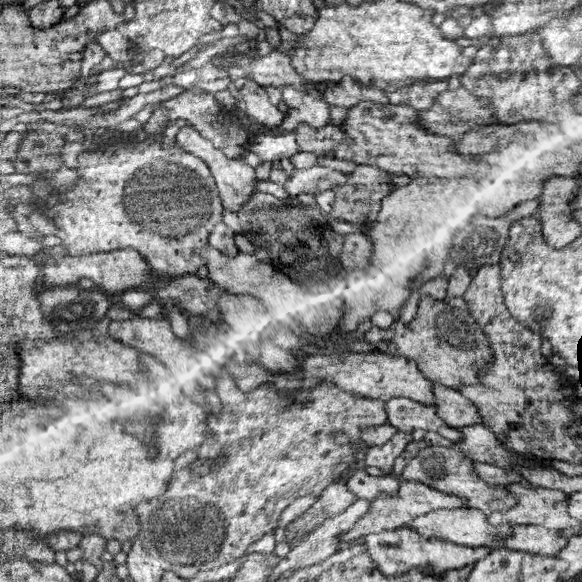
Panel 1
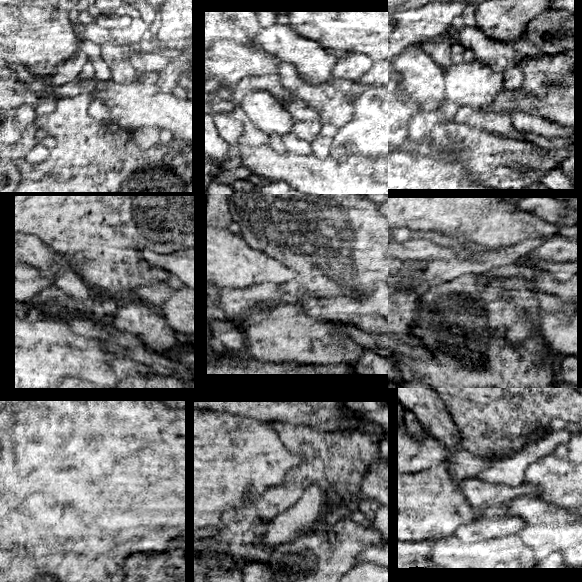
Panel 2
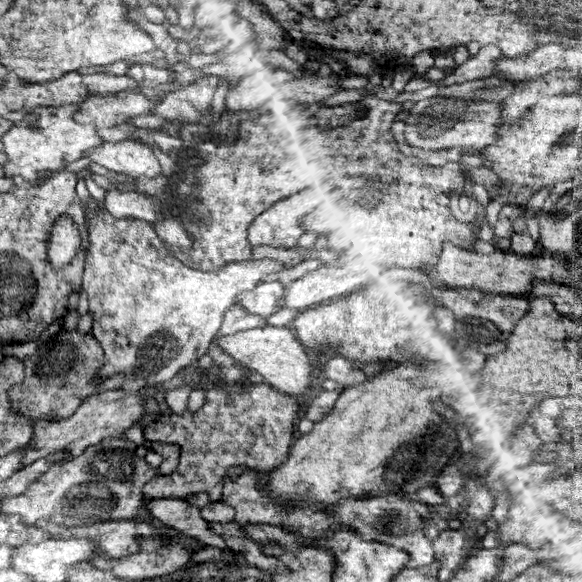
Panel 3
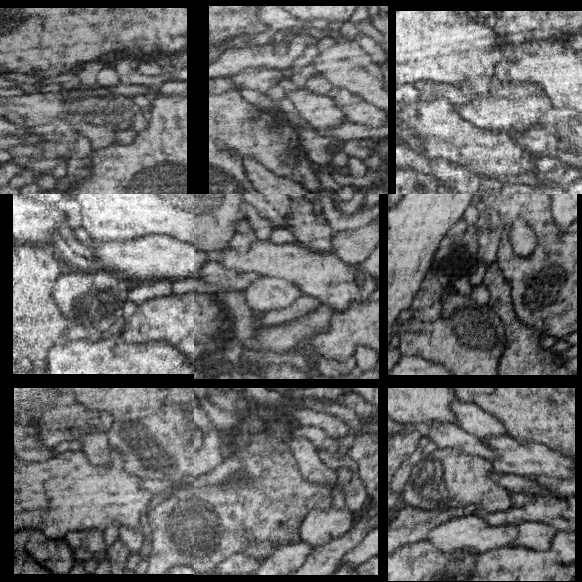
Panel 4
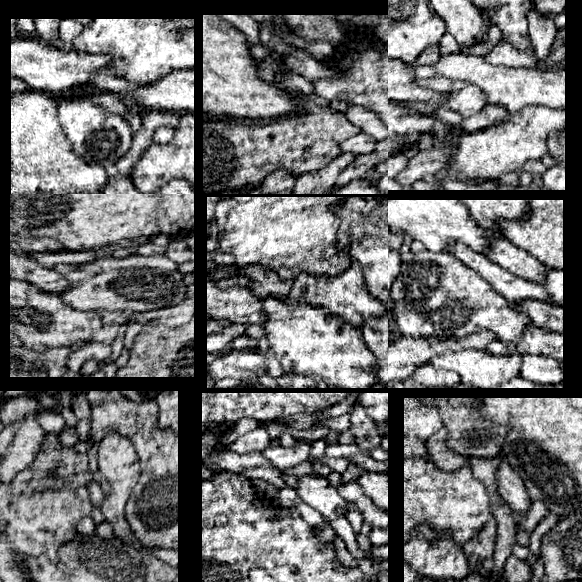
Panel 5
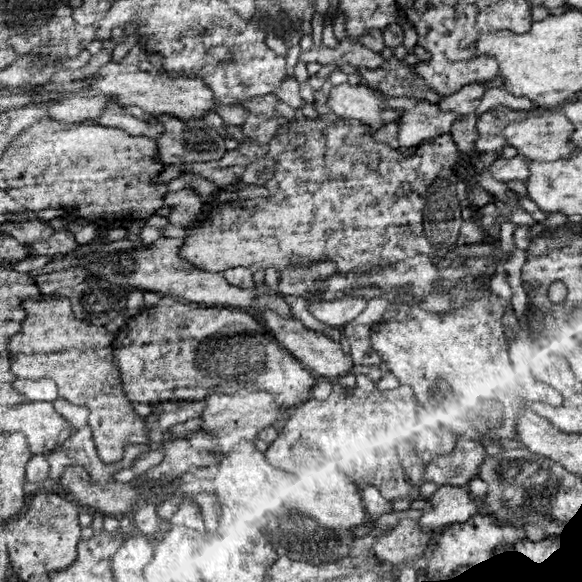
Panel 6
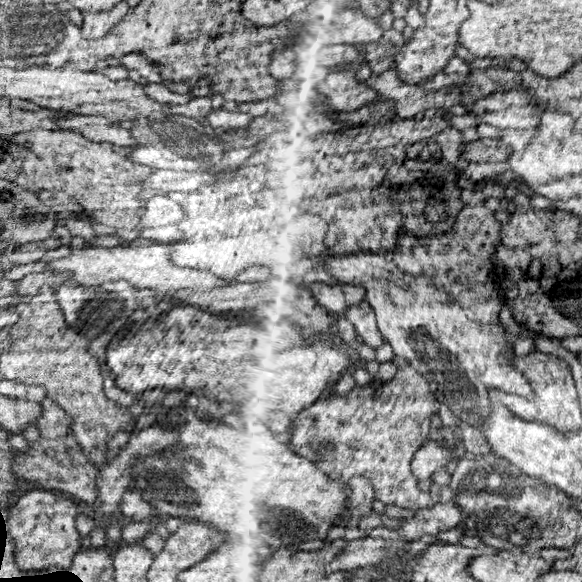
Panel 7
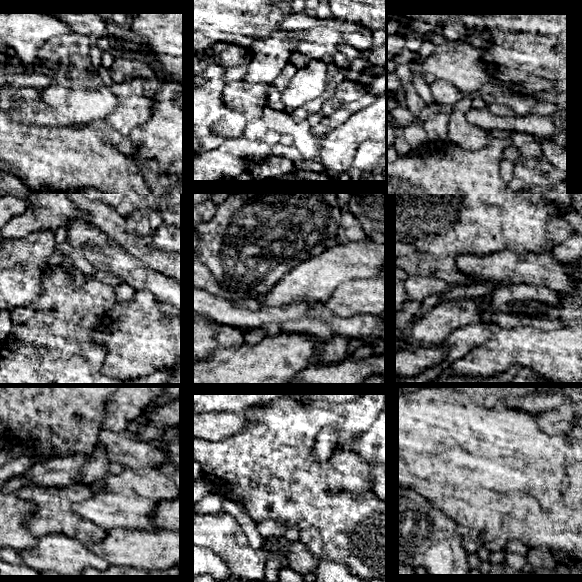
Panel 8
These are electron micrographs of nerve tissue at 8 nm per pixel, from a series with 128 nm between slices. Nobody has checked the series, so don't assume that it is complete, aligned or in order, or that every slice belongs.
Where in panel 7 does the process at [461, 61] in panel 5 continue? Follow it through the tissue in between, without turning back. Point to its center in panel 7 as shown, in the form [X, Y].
[441, 311]

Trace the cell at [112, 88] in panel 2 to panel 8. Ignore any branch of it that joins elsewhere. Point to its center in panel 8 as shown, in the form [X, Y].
[374, 122]

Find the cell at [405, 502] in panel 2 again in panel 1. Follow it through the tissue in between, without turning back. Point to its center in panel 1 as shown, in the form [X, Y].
[445, 470]

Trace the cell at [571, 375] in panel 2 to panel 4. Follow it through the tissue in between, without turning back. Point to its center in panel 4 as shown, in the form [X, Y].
[566, 280]

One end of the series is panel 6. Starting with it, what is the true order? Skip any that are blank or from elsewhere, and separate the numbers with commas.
6, 7, 3, 5, 4, 1, 8, 2

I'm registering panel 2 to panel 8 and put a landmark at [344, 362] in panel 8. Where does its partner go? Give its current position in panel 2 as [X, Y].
[243, 360]

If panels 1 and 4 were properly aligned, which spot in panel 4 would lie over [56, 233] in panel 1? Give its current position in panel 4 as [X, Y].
[63, 213]

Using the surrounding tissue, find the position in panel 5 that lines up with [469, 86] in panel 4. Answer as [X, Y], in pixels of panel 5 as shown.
[286, 275]

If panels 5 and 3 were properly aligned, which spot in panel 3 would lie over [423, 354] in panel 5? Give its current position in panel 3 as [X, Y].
[130, 531]

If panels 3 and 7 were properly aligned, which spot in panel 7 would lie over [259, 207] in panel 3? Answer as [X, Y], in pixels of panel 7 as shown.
[309, 196]

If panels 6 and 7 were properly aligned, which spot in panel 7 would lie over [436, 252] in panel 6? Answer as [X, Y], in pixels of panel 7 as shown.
[433, 232]

